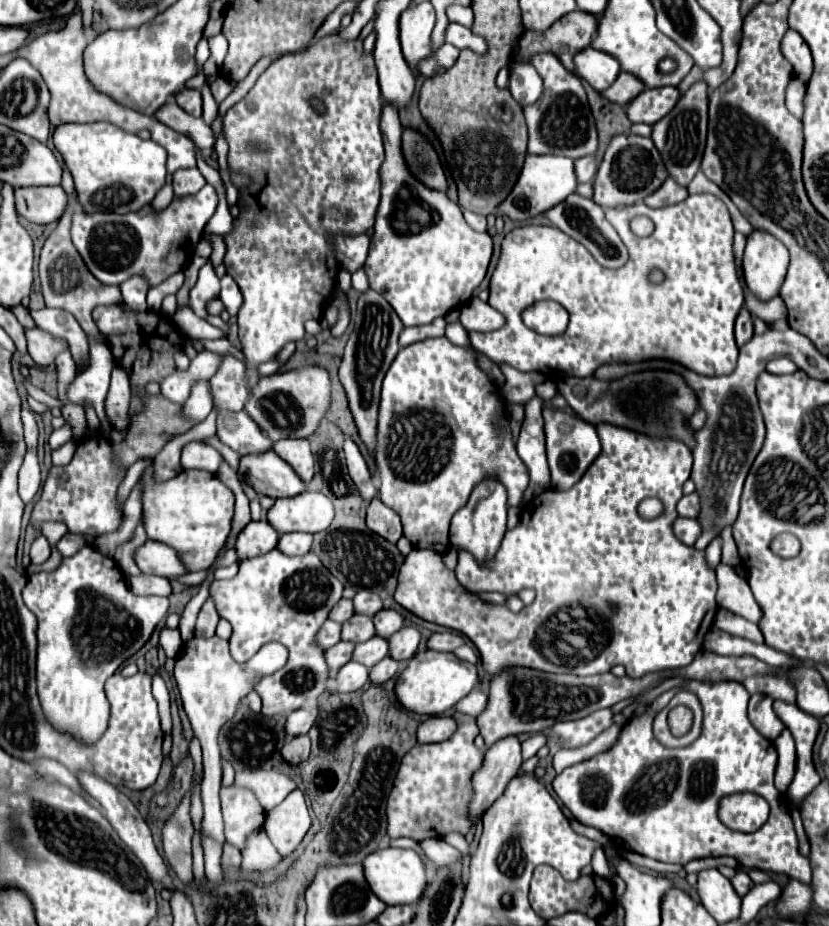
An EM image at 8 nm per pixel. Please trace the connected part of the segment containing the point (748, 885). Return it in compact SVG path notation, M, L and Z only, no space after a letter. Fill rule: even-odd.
M739 870L737 874L735 874L735 878L731 878L731 884L733 884L733 888L737 890L737 894L747 894L755 884L753 884L753 880L747 876L747 872L743 872L743 870Z

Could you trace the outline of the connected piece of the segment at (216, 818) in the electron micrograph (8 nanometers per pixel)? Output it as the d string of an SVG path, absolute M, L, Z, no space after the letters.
M193 636L189 642L183 644L181 652L175 660L175 680L177 688L183 700L185 714L193 726L193 732L203 748L203 766L205 776L201 784L201 796L203 796L203 836L211 836L219 842L225 842L223 836L223 818L221 818L221 806L219 806L219 790L221 790L221 756L217 746L217 734L221 726L233 718L239 702L243 696L253 692L253 684L261 680L261 676L273 674L277 666L283 666L287 662L287 648L283 644L271 642L261 648L261 652L249 660L249 664L237 664L229 654L229 642L211 636L211 638L197 638Z

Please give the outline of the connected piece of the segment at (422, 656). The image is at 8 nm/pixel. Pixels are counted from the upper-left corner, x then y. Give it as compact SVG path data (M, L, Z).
M423 650L423 652L417 652L411 658L409 666L397 676L395 696L407 710L415 714L439 716L439 714L453 712L455 702L459 702L473 688L477 688L477 682L479 682L479 676L473 664L459 660L455 654L449 654L449 652Z

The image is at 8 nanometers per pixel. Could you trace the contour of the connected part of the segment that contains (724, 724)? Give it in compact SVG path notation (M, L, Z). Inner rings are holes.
M685 682L669 692L693 690L703 706L703 732L687 748L665 748L653 736L651 722L663 700L655 698L643 714L627 720L621 740L593 760L565 768L553 788L571 814L585 826L599 828L617 846L637 854L687 864L707 856L733 856L747 870L765 870L793 876L803 884L811 882L809 860L797 850L797 836L783 794L773 786L777 752L773 742L763 738L747 718L749 692L737 682ZM749 790L765 796L771 806L771 823L757 832L729 830L717 816L721 796Z

